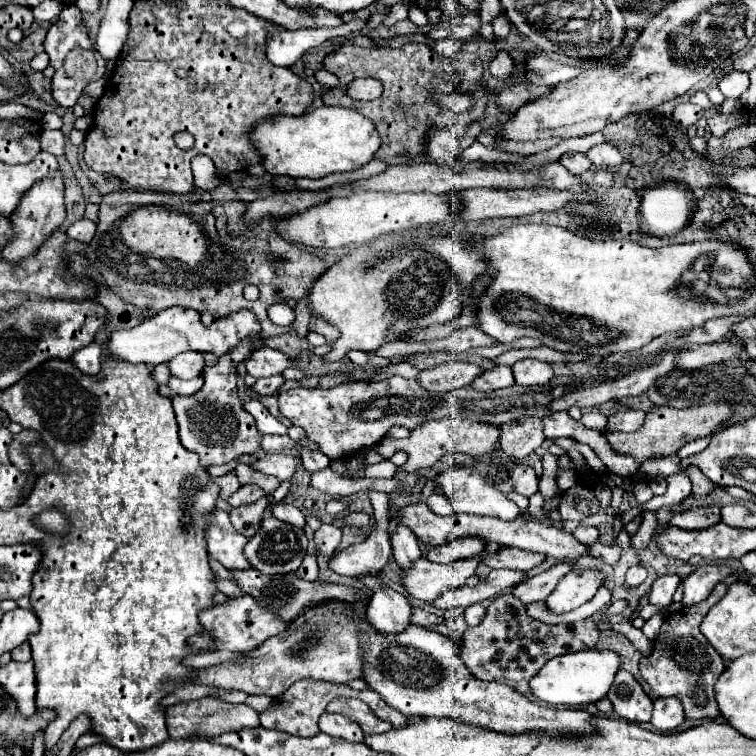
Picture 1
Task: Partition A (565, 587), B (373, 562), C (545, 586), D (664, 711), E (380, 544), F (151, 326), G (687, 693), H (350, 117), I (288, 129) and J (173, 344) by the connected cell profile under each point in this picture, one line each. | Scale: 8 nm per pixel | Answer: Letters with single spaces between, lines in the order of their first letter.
A
B E
C
D
F J
G
H I

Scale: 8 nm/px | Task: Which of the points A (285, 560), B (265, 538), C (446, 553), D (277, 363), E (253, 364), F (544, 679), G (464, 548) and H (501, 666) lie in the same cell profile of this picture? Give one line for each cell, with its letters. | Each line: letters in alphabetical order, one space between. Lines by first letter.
A B
C G
D E
F
H

